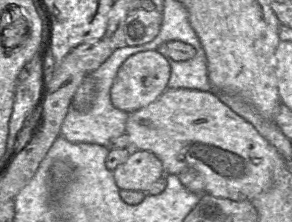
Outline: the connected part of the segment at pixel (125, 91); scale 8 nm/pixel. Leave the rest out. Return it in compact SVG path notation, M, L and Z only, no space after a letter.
M157 50L138 52L128 57L121 65L111 88L112 104L127 113L141 109L154 102L168 88L171 67Z

